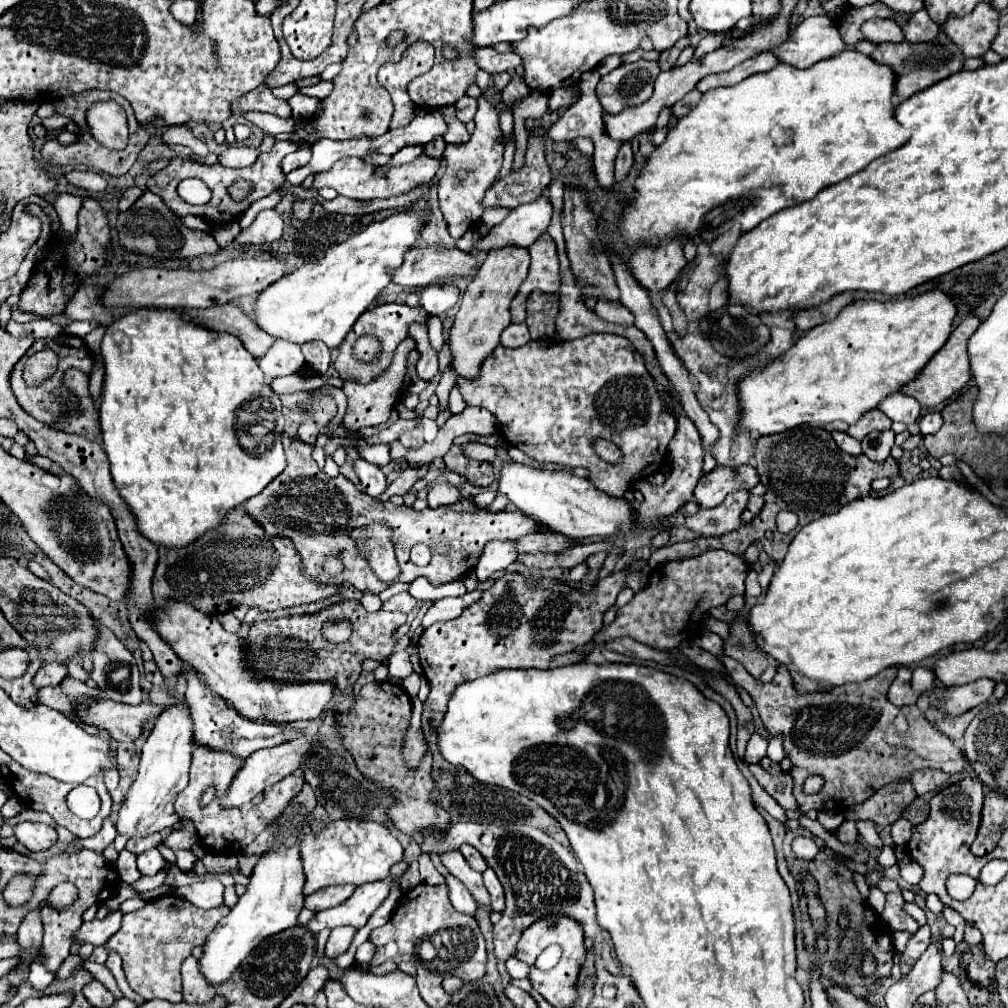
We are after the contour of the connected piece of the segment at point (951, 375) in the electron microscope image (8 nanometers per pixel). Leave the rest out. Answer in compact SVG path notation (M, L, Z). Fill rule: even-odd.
M968 317L966 321L962 321L950 335L948 345L944 345L936 355L934 361L930 361L930 365L920 373L920 377L916 377L914 381L910 381L910 385L904 385L902 391L910 393L914 399L918 399L918 403L922 407L936 407L940 403L944 403L946 399L950 399L954 393L958 393L970 379L972 379L972 369L970 369L970 357L968 357L968 349L966 343L968 339L974 335L974 331L978 329L978 325L982 323L980 317Z

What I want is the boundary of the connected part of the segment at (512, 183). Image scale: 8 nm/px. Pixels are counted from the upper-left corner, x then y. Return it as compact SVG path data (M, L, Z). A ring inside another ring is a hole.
M530 137L524 169L520 173L510 173L508 177L498 179L486 193L486 207L496 205L514 209L524 203L532 203L542 195L550 181L552 171L544 159L544 141L542 137Z

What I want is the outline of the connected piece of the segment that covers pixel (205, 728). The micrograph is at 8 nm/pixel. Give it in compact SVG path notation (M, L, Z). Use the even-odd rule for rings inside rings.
M184 669L182 677L188 681L186 689L186 701L194 713L194 741L210 745L212 749L226 749L238 757L248 757L250 753L264 749L264 747L276 747L286 741L302 737L300 729L282 729L280 725L274 723L258 723L244 719L234 707L228 705L220 695L216 695L204 679L194 669Z

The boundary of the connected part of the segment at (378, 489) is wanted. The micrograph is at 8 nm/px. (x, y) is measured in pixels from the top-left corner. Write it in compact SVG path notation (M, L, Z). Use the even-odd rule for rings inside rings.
M360 459L360 461L354 463L354 469L356 469L358 477L360 477L364 493L368 493L372 497L380 497L386 491L386 487L388 487L386 485L386 475L382 473L380 467L376 467L376 465Z

